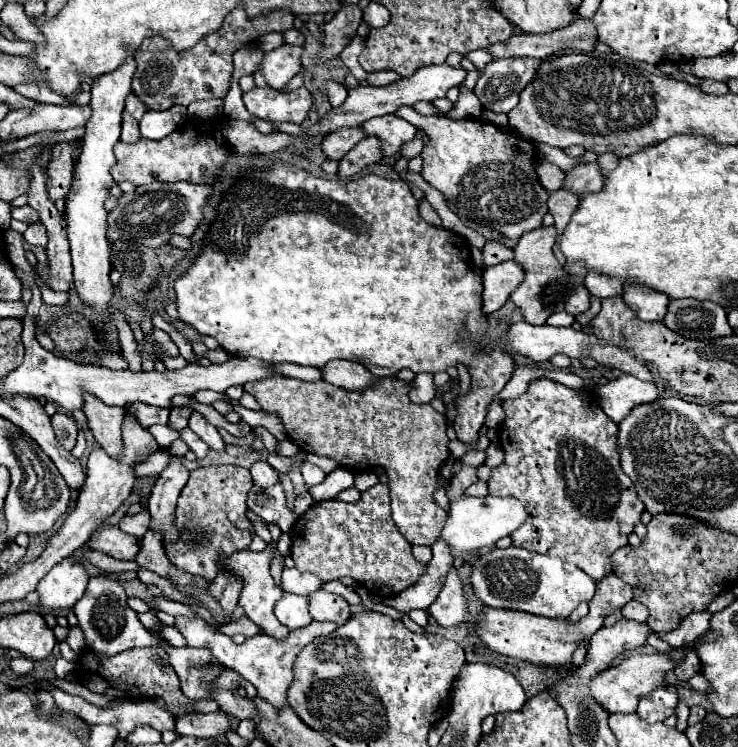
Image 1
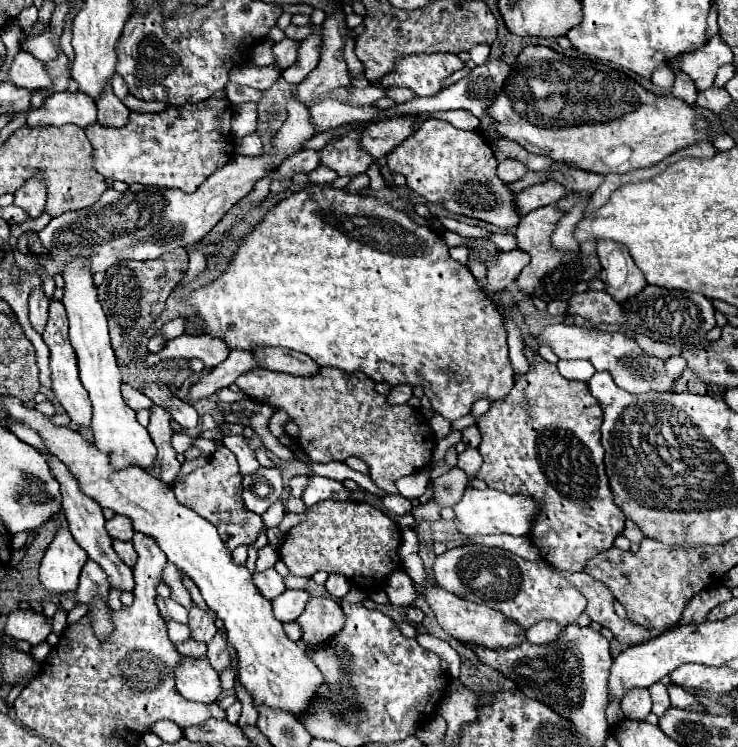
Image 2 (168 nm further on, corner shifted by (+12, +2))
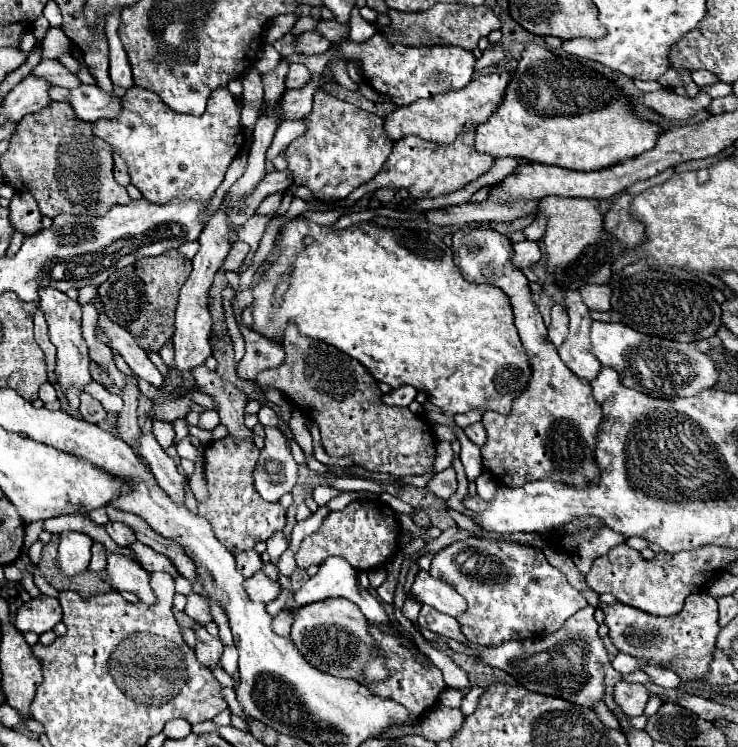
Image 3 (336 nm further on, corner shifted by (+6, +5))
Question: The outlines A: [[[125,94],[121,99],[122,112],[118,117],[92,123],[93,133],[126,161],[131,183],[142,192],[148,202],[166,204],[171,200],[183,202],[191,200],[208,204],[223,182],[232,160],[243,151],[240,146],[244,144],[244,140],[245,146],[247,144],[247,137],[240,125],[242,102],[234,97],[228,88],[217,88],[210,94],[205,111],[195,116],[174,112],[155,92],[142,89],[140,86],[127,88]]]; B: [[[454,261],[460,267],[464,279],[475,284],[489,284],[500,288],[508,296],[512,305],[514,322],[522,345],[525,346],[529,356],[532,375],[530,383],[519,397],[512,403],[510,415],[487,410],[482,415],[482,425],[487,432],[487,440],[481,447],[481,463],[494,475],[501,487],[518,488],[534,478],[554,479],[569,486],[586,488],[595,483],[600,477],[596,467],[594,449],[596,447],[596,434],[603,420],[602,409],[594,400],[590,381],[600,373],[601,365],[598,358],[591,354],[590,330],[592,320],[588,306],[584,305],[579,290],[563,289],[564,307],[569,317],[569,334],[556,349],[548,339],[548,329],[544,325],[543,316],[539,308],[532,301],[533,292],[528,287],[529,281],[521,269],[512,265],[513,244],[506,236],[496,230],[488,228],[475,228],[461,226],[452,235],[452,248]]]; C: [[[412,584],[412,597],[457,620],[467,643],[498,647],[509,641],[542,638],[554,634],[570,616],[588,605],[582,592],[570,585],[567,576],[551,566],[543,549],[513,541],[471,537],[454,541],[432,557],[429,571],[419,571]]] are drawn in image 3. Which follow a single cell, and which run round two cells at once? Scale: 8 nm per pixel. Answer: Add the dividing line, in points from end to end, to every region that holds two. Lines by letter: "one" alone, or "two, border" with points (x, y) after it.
A: one
B: two, border (557, 349), (560, 359), (579, 377), (589, 381)
C: two, border (428, 573), (448, 583), (465, 601), (465, 610), (455, 619)

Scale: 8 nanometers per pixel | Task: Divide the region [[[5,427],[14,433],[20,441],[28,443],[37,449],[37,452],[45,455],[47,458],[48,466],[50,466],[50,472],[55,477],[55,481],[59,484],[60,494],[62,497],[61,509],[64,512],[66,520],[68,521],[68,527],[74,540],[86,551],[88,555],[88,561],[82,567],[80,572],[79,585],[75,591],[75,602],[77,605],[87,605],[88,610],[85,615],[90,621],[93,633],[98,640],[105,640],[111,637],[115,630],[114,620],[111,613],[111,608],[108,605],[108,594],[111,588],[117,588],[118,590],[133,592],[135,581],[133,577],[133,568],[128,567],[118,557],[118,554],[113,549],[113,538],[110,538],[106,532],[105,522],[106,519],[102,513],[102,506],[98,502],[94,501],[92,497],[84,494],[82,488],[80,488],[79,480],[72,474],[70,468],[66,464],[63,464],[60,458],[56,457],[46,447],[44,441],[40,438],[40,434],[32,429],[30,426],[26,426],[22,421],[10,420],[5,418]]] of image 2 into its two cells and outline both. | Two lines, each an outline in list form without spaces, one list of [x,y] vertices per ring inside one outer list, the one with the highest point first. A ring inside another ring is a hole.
[[[5,418],[5,427],[14,433],[20,441],[28,443],[37,449],[37,452],[45,455],[47,458],[48,466],[50,466],[50,472],[52,476],[55,477],[55,481],[59,484],[60,494],[62,497],[61,509],[64,512],[66,520],[68,521],[68,527],[70,533],[74,540],[86,551],[88,558],[90,560],[100,565],[100,568],[104,569],[106,576],[108,576],[108,582],[111,588],[117,588],[118,590],[131,591],[133,592],[135,581],[133,577],[133,568],[128,567],[125,563],[118,557],[118,554],[113,549],[113,538],[110,538],[106,532],[105,522],[106,519],[102,513],[102,506],[98,502],[94,501],[92,497],[84,494],[82,488],[80,488],[79,480],[76,476],[72,474],[70,468],[66,464],[63,464],[60,458],[56,457],[51,451],[46,447],[44,441],[40,438],[40,434],[32,429],[30,426],[26,426],[22,421],[10,420],[10,418]]]
[[[88,558],[80,572],[75,602],[77,605],[87,605],[85,617],[89,619],[90,626],[98,640],[108,639],[115,630],[111,608],[108,605],[110,589],[104,569]]]

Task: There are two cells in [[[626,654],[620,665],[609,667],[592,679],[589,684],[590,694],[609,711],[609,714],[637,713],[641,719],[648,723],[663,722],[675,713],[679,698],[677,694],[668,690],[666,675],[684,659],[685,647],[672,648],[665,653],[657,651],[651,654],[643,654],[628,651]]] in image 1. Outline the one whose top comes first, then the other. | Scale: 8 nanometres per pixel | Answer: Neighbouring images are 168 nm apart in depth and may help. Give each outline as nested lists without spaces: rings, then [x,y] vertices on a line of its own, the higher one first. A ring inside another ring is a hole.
[[[685,647],[672,648],[665,653],[657,651],[651,654],[643,654],[628,651],[626,654],[620,665],[602,671],[589,684],[590,694],[609,711],[609,714],[636,713],[638,702],[641,699],[652,693],[652,691],[666,685],[666,675],[684,659]]]
[[[665,685],[641,699],[636,713],[641,719],[651,724],[663,722],[675,713],[678,698],[677,694],[671,693]]]

